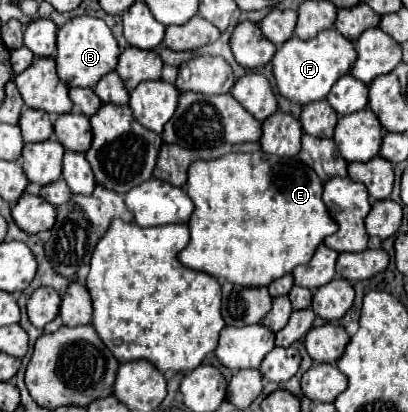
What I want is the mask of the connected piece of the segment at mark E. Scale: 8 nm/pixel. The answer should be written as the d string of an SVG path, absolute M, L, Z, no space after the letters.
M258 151L228 153L210 161L194 161L188 169L186 193L194 203L194 213L188 221L190 243L178 255L180 263L242 287L266 287L292 273L294 267L306 265L324 237L338 229L322 201L322 181L298 159L284 159Z

